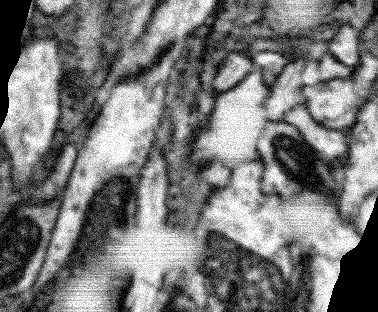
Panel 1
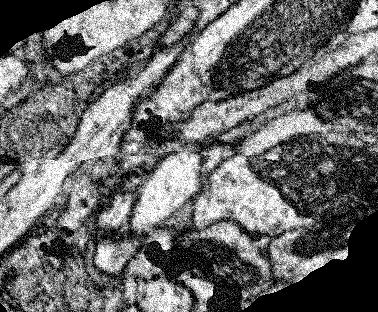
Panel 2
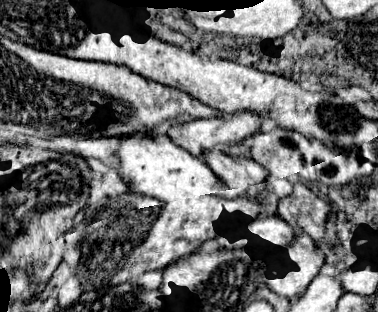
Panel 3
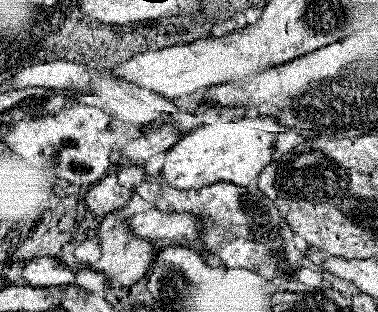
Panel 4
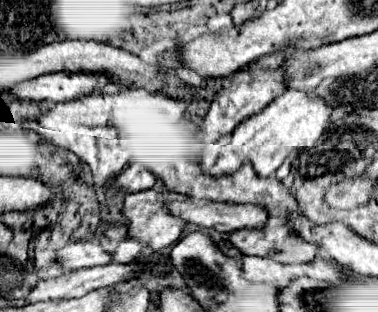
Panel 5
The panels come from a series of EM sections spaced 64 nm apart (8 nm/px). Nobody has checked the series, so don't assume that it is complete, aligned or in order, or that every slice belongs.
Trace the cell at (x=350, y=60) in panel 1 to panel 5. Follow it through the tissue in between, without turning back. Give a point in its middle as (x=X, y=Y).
(x=83, y=255)

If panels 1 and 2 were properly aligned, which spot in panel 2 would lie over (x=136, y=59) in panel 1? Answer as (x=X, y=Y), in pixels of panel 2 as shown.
(x=101, y=129)

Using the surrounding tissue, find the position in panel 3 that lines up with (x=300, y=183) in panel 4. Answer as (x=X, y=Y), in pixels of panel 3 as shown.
(x=69, y=184)

